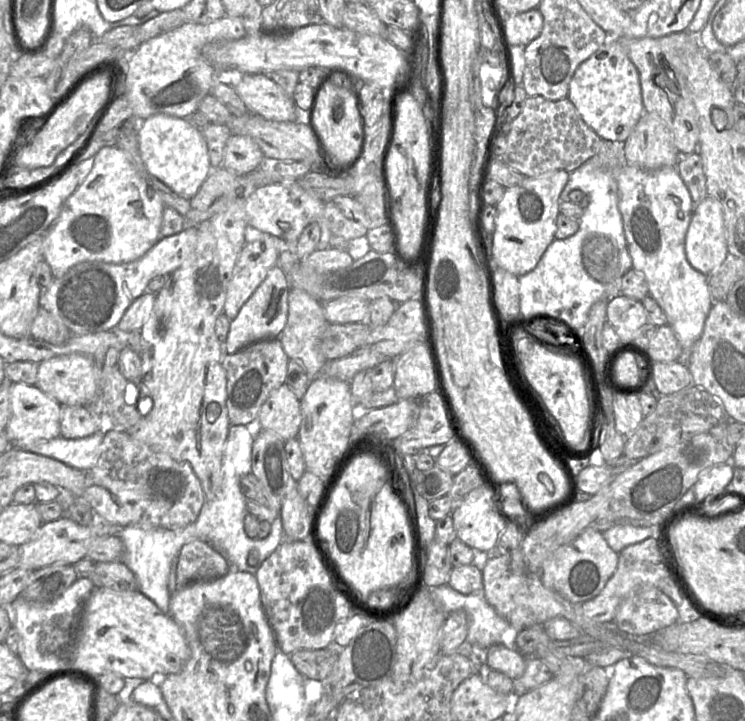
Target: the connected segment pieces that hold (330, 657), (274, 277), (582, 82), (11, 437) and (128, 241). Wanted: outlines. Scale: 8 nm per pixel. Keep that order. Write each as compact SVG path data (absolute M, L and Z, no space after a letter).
M332 641L328 648L297 650L290 655L290 658L304 677L322 681L330 675L338 654L343 649L344 647Z
M277 265L272 267L264 281L241 307L237 316L231 320L229 332L223 345L224 353L236 353L262 339L279 338L288 319L290 288L289 275Z
M609 38L578 66L570 81L567 98L601 139L626 141L642 116L643 100L638 70L617 38Z
M13 383L10 390L11 416L5 428L8 440L18 448L30 447L40 439L52 439L61 434L62 406L36 385Z
M116 145L101 148L85 180L64 202L60 213L44 235L42 253L54 278L61 278L74 265L84 261L114 264L133 262L144 256L161 238L165 204L150 183L142 177L127 155Z

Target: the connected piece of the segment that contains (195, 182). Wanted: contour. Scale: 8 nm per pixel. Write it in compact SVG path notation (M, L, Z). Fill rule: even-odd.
M158 113L139 122L137 135L140 155L148 173L177 195L191 200L212 170L201 129L187 118Z

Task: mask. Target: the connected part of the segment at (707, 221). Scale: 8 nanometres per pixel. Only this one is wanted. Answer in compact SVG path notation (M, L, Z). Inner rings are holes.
M712 196L694 206L685 253L691 266L705 275L718 269L729 255L722 205Z

